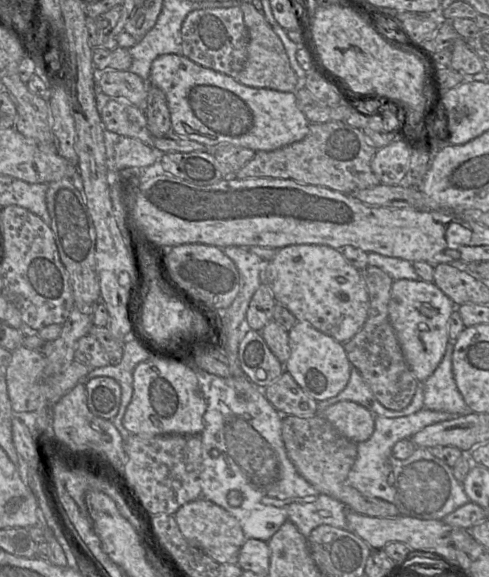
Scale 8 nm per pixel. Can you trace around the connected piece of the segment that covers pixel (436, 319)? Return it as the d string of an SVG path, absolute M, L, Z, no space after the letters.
M394 280L388 304L388 316L397 336L404 358L420 383L424 383L442 361L447 343L448 321L455 304L432 282L423 280Z

